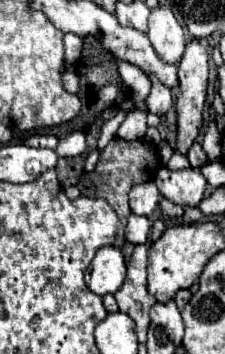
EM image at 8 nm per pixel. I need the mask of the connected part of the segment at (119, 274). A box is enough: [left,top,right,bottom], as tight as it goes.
[87,246,125,296]

